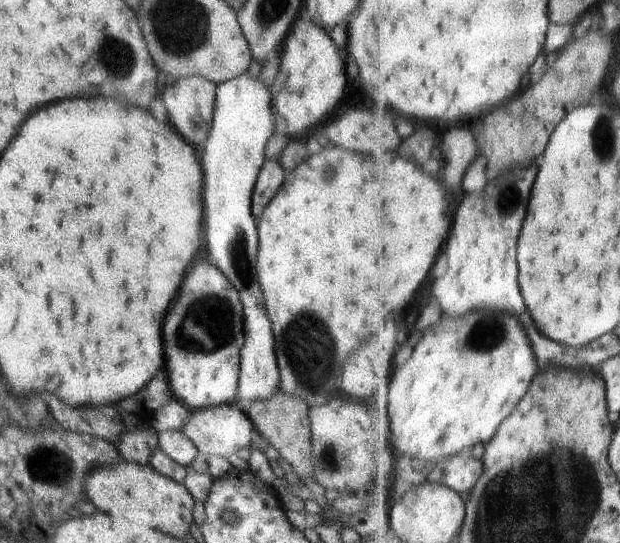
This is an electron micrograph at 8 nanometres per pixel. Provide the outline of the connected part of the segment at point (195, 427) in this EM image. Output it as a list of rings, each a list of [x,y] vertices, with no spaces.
[[[223,404],[215,407],[198,408],[191,412],[181,429],[183,435],[187,435],[198,452],[206,456],[221,456],[224,458],[237,454],[239,449],[245,449],[252,445],[252,431],[254,429],[252,419],[236,404]]]

